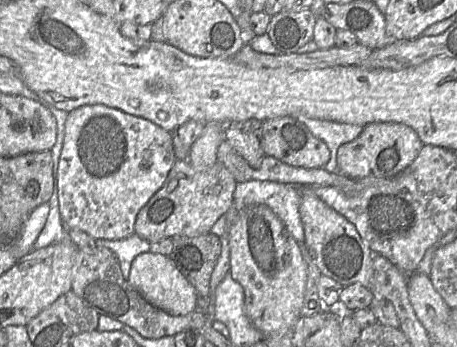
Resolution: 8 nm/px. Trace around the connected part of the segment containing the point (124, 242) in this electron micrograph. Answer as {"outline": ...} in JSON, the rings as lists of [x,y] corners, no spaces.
{"outline":[[[136,234],[119,240],[96,239],[96,244],[116,254],[125,280],[129,279],[133,260],[142,253],[150,252],[150,243]]]}

